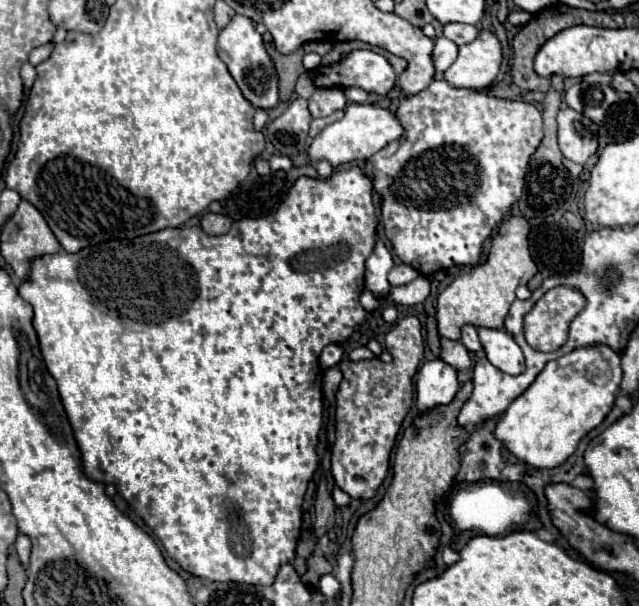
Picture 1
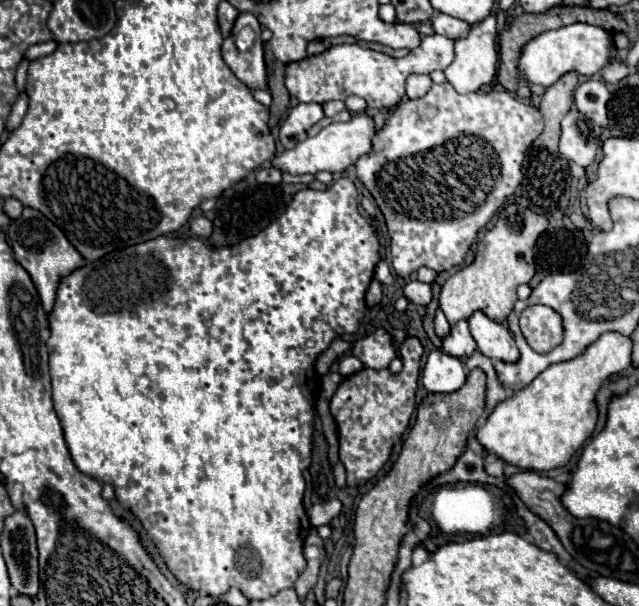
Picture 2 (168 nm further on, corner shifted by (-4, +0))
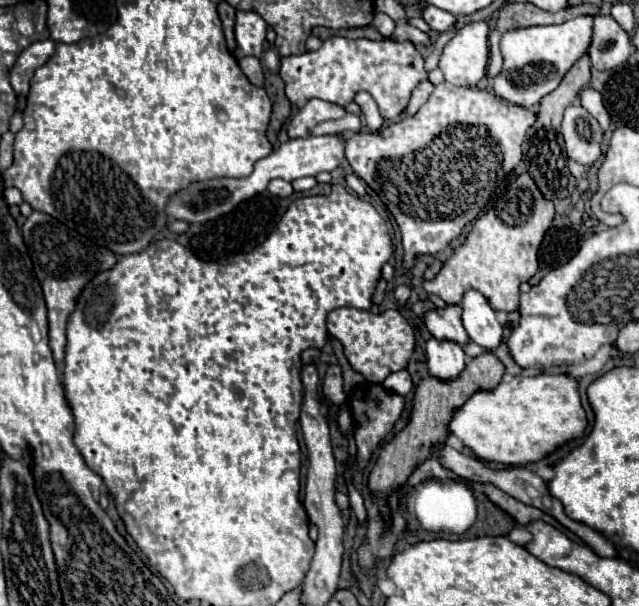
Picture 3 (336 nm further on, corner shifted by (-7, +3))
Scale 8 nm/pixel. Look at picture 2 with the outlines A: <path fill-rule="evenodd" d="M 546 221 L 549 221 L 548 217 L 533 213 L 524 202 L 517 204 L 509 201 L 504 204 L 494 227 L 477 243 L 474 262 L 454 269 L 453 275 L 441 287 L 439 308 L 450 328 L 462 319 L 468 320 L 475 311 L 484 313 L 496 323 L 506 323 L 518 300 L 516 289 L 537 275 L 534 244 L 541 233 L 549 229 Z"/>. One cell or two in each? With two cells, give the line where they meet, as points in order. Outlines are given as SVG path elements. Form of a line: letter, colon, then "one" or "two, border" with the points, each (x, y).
A: one

